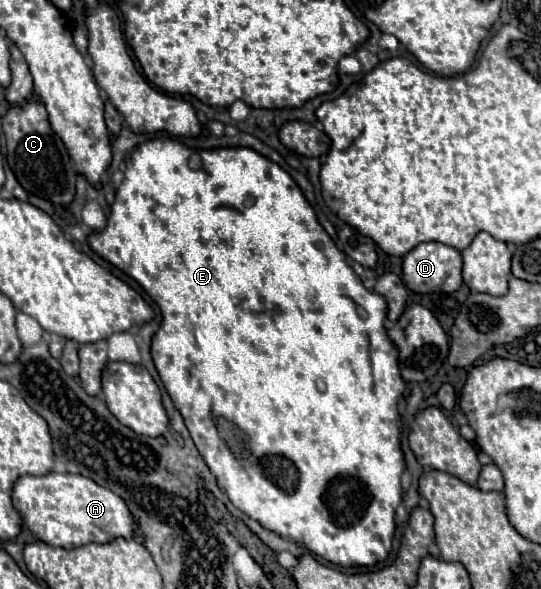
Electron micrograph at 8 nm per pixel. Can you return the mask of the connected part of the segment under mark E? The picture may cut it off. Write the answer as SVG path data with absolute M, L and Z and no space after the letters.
M171 137L141 143L127 159L125 179L115 193L107 225L89 235L89 247L105 261L133 277L161 309L161 325L151 341L151 355L159 377L217 483L225 489L231 503L265 529L291 537L311 553L329 563L355 567L375 565L391 551L395 533L395 507L401 503L401 473L405 469L397 429L397 397L405 383L399 375L397 347L389 341L383 321L387 303L381 295L363 287L347 257L319 225L313 207L303 197L297 183L277 163L269 161L251 147L191 149Z

